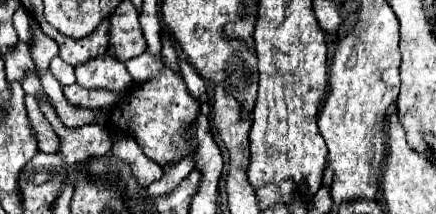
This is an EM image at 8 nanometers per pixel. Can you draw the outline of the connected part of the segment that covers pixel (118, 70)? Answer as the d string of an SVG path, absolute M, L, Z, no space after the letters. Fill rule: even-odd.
M111 52L91 58L81 66L75 66L75 76L77 76L77 84L81 84L83 88L121 90L131 82L125 62L121 62Z

